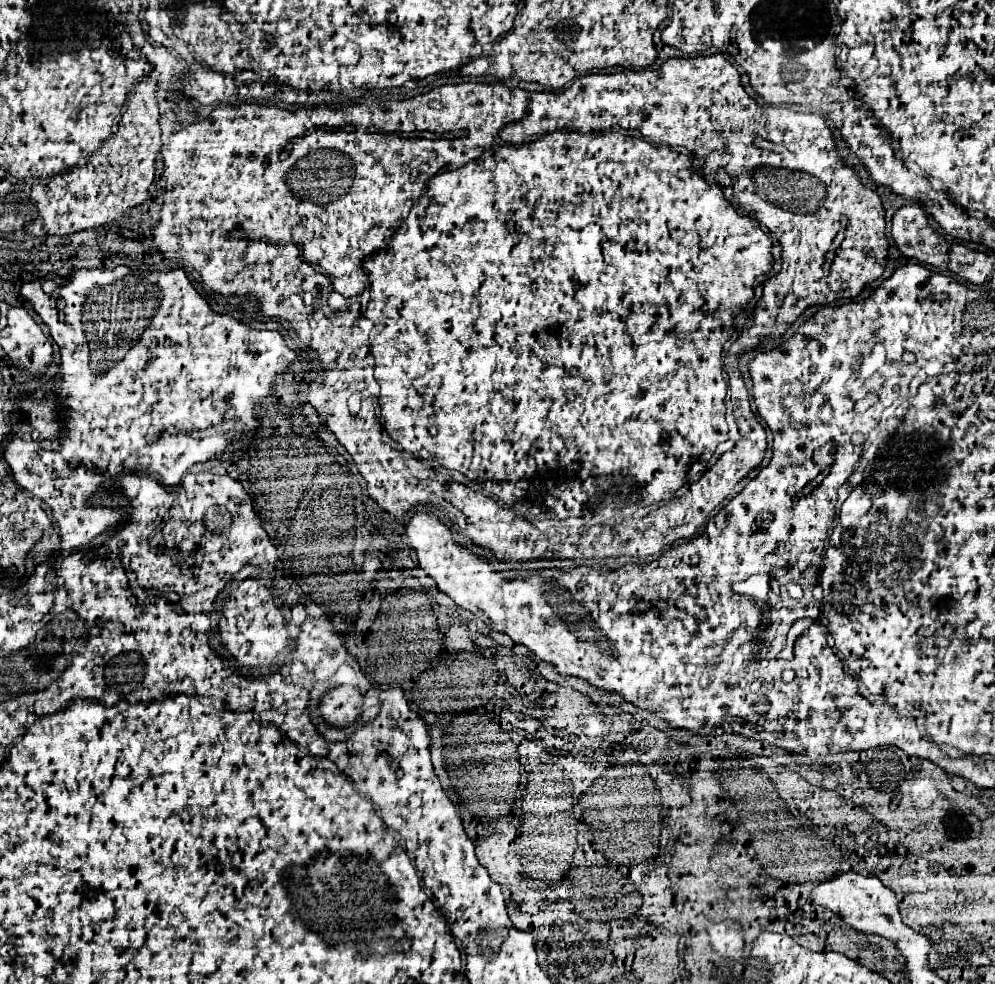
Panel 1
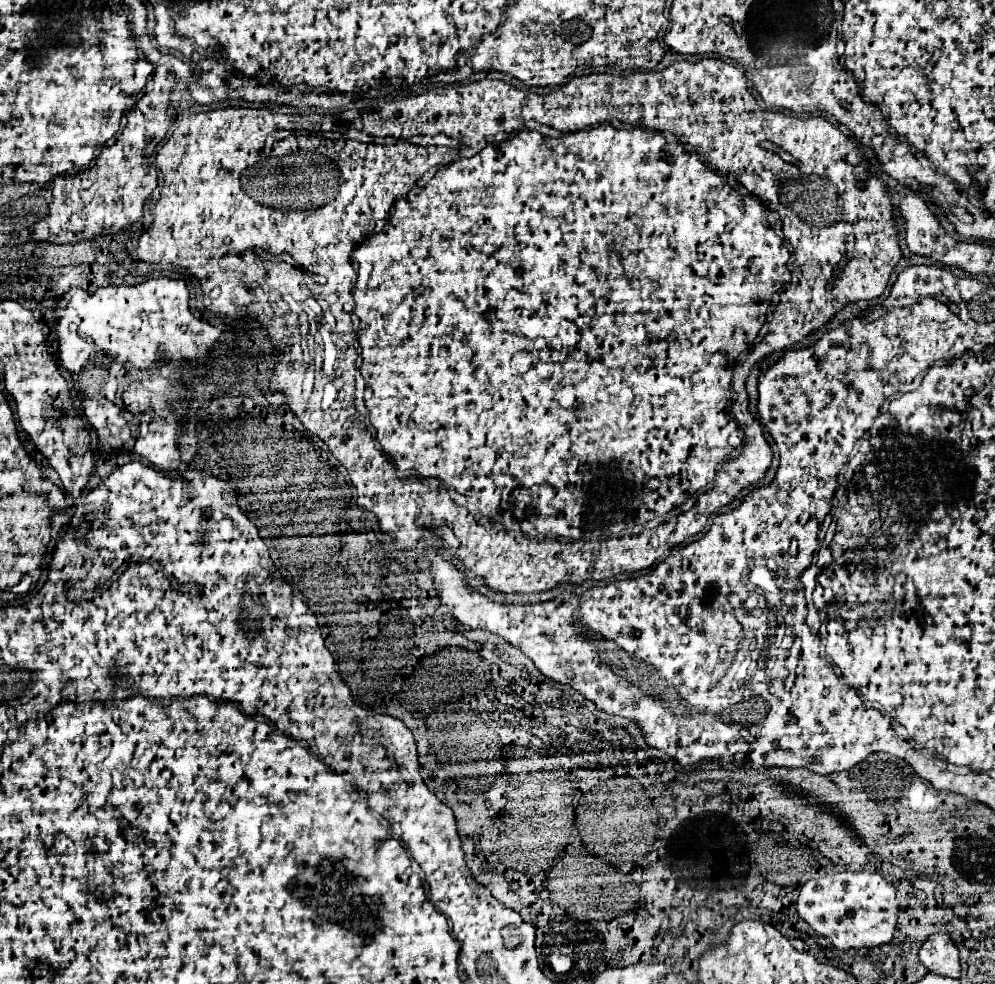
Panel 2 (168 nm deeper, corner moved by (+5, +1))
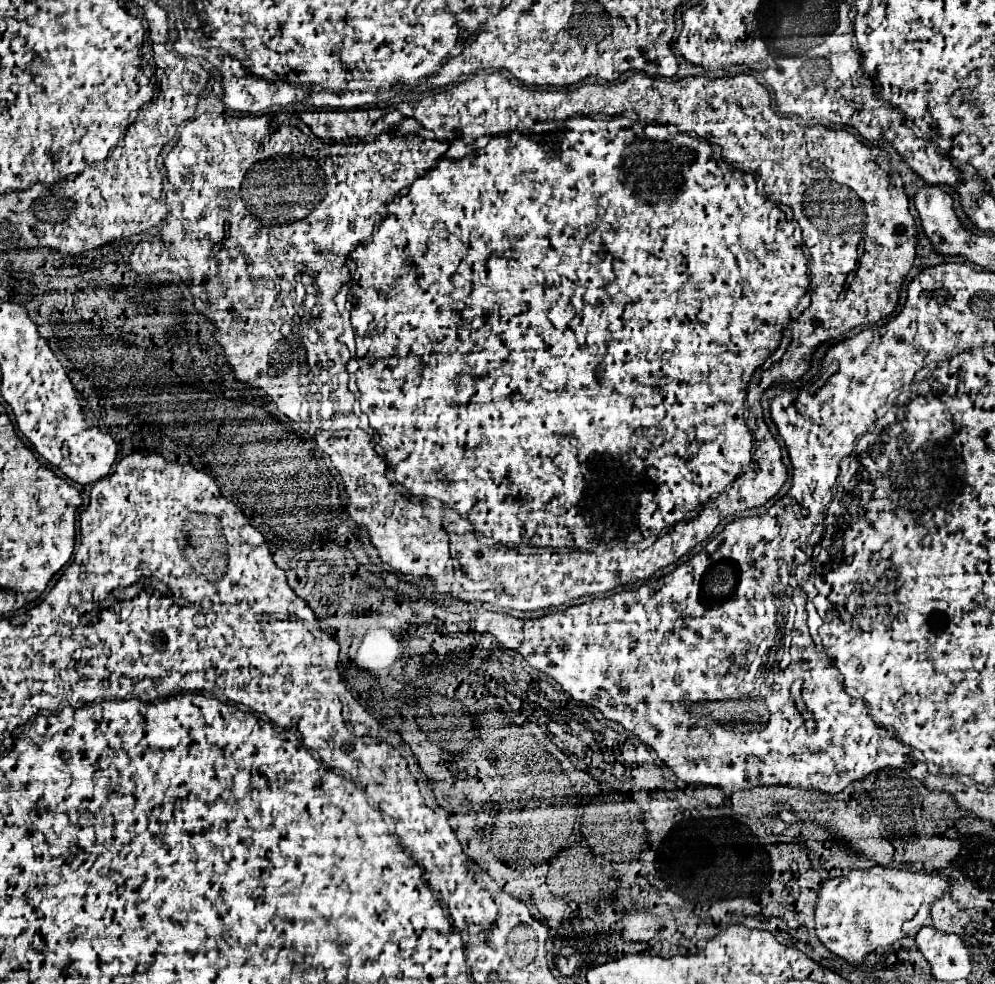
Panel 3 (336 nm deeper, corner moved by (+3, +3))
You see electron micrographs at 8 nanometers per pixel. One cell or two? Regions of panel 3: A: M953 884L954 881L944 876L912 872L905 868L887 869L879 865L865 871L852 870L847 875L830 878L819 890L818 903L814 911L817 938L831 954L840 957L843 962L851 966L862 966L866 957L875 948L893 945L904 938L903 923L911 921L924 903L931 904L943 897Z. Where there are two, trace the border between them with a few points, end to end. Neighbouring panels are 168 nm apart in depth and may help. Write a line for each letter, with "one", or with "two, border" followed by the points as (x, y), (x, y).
A: one

